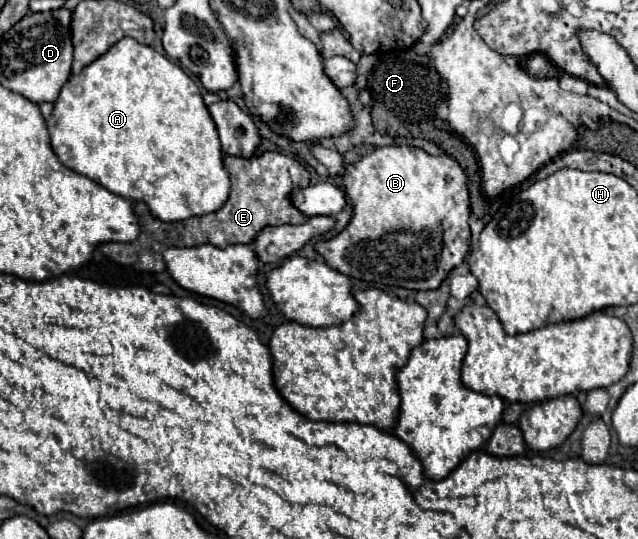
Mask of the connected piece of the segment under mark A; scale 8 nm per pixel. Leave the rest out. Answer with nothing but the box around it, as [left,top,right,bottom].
[47,38,231,222]

